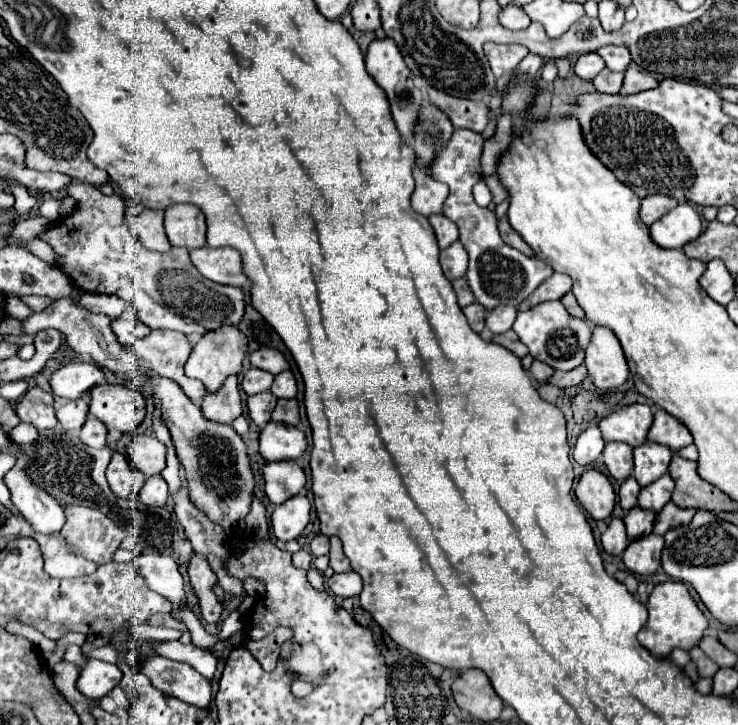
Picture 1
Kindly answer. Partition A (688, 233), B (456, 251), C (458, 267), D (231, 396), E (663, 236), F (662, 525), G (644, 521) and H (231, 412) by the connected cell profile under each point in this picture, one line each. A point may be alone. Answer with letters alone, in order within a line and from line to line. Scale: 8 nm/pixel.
A E
B C
D H
F
G

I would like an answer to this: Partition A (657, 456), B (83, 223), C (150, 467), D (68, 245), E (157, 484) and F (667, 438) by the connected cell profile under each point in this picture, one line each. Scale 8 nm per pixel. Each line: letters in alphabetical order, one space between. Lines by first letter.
A
B D
C
E
F

